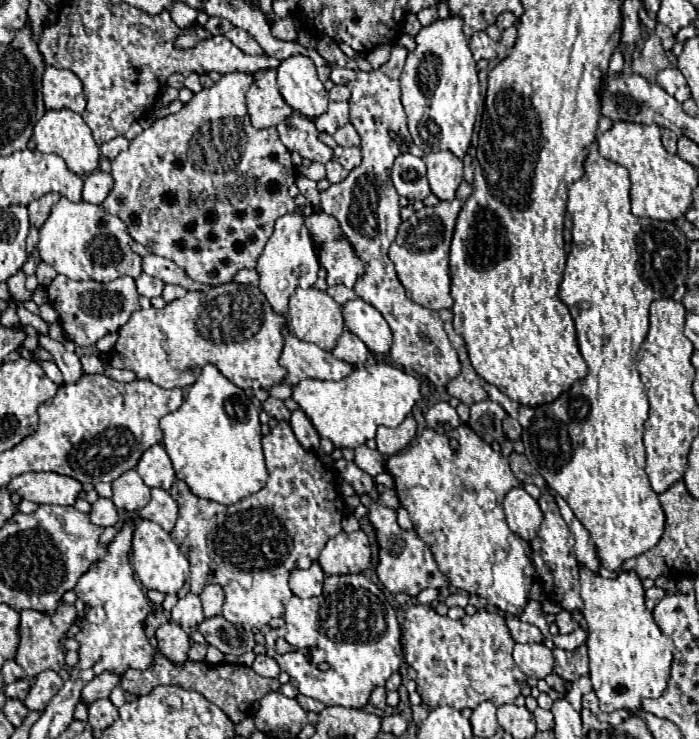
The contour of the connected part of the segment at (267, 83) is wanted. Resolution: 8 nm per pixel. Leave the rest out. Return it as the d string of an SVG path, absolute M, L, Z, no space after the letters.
M275 70L257 72L251 88L247 90L247 110L253 128L271 128L285 120L293 110L285 104L277 90Z

